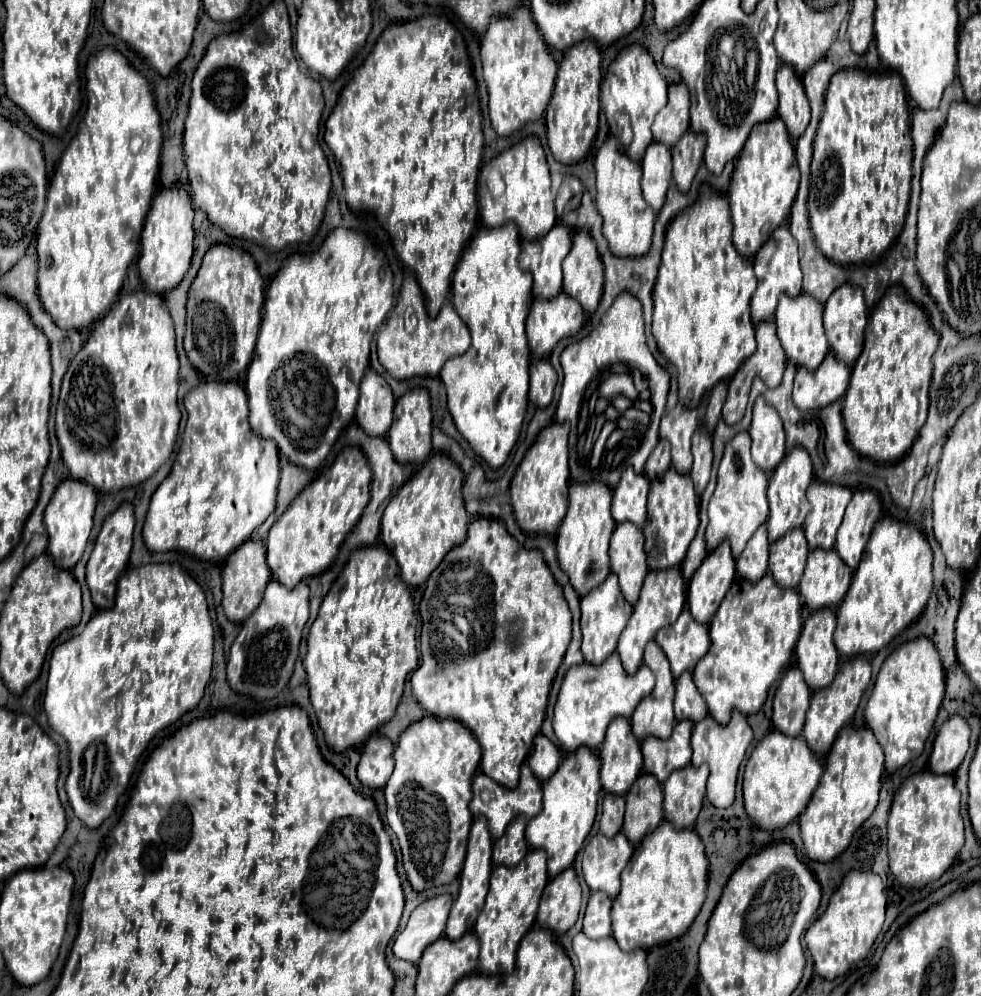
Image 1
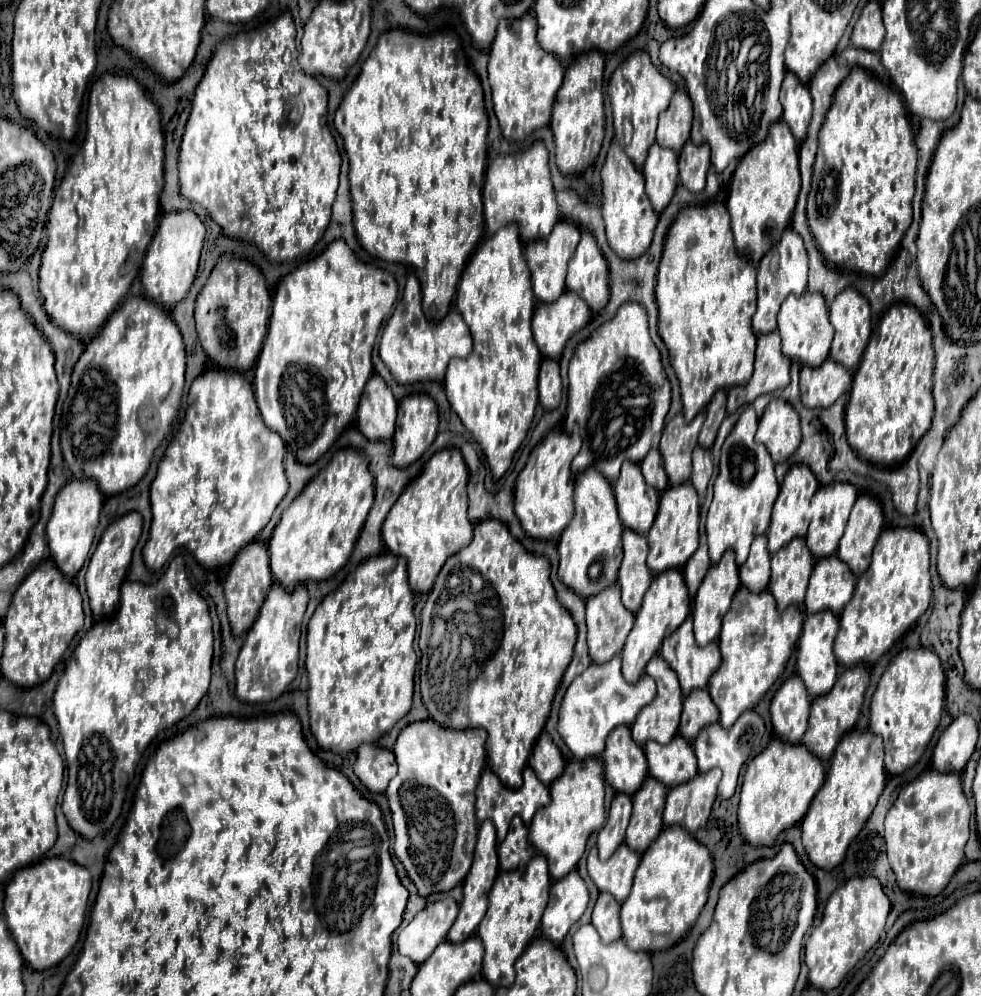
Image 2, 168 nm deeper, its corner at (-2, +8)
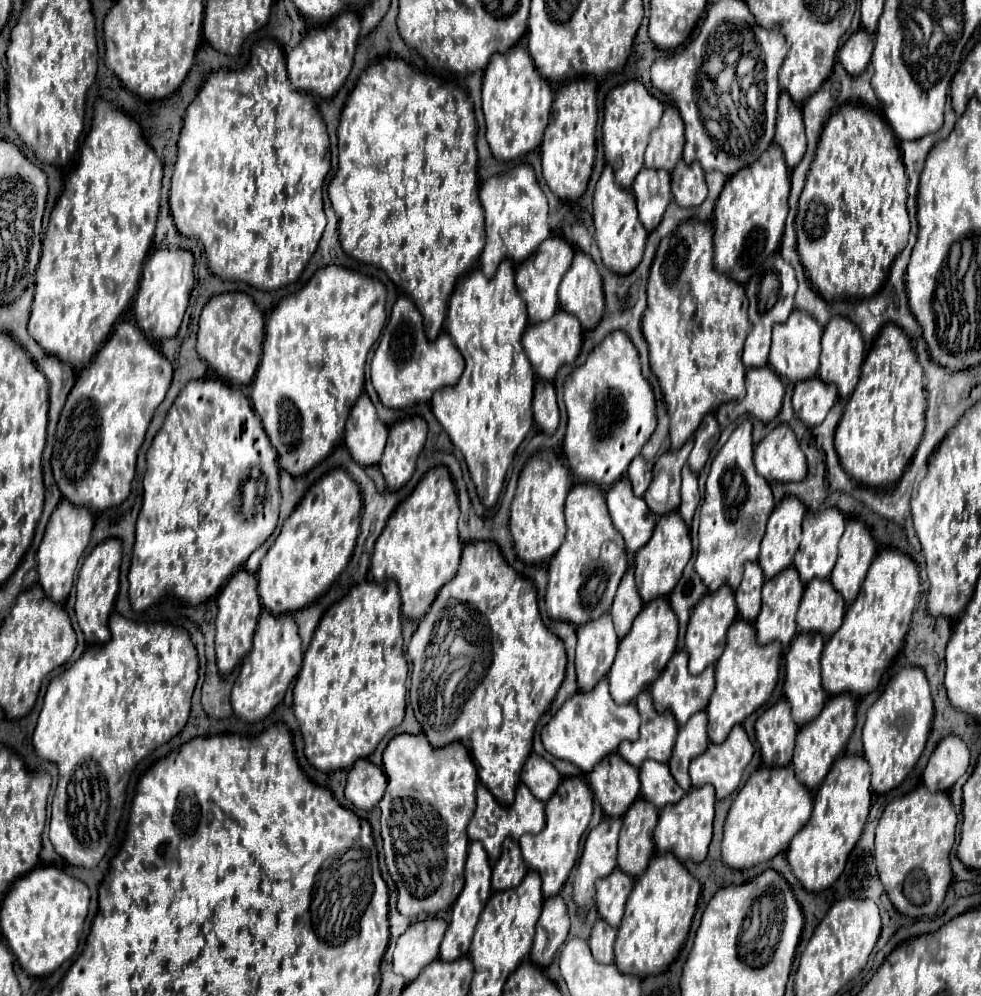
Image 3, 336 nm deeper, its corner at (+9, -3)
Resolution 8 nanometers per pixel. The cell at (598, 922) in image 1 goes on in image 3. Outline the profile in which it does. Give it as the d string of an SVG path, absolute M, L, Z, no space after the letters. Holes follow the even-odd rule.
M596 919L592 933L590 933L590 951L598 963L614 963L614 939L616 939L616 929L610 927L604 919Z

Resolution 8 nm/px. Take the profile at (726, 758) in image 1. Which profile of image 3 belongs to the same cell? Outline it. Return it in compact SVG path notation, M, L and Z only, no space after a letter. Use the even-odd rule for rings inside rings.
M736 725L730 731L730 735L724 743L720 743L720 745L708 743L706 751L690 761L690 767L688 767L690 783L692 783L692 787L702 787L706 783L712 783L716 787L716 799L722 801L722 799L730 797L736 791L736 787L742 779L742 771L750 763L752 755L754 755L754 747L752 747L748 735L746 735L746 731L742 729L742 725Z

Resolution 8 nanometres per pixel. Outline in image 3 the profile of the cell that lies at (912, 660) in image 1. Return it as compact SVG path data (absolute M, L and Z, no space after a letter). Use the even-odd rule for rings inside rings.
M920 667L900 669L886 683L880 699L876 699L868 709L868 717L862 729L864 757L872 767L872 789L876 793L886 793L906 779L924 751L932 719L934 703L924 671Z

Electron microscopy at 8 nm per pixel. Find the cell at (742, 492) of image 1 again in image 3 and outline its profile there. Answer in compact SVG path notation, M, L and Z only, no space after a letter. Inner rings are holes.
M746 419L734 429L730 439L716 453L700 509L700 545L694 569L710 591L716 591L716 587L720 587L724 581L728 581L732 589L740 585L744 563L756 561L758 557L760 539L764 537L766 519L772 509L774 497L770 485L764 477L756 475L752 467L752 423Z

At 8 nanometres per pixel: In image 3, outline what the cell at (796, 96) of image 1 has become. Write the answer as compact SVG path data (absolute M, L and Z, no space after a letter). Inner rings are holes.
M786 91L780 93L778 99L778 121L776 121L774 141L782 147L788 167L796 167L796 163L800 163L804 155L806 137L804 137L800 105L796 105Z

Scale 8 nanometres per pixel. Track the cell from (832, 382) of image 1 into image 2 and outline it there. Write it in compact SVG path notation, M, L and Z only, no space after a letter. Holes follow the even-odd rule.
M829 358L819 368L803 366L799 382L801 400L809 408L829 408L843 392L847 392L851 380L851 372Z

